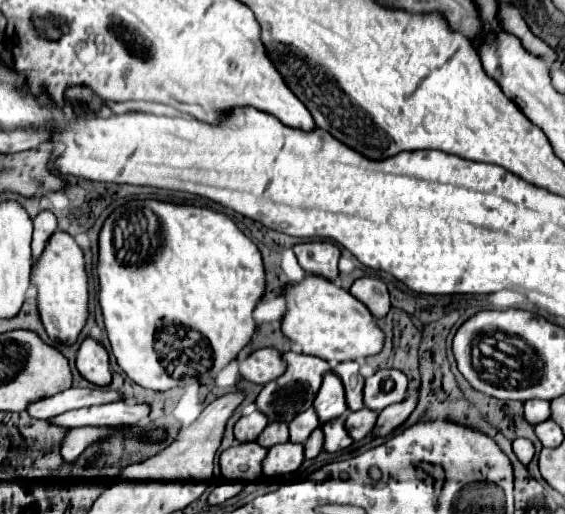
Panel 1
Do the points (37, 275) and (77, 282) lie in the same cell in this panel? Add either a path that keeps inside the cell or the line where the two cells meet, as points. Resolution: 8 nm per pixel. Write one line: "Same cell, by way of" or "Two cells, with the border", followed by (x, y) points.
Same cell, by way of (66, 273)

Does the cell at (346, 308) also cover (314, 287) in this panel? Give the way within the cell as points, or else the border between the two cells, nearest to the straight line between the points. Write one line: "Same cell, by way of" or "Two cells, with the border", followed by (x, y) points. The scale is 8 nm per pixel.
Same cell, by way of (339, 306)

